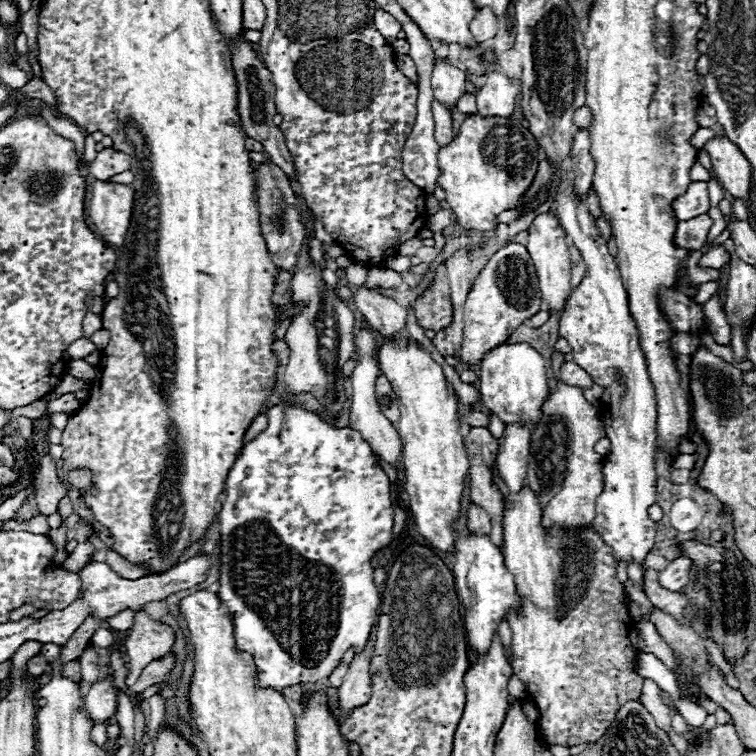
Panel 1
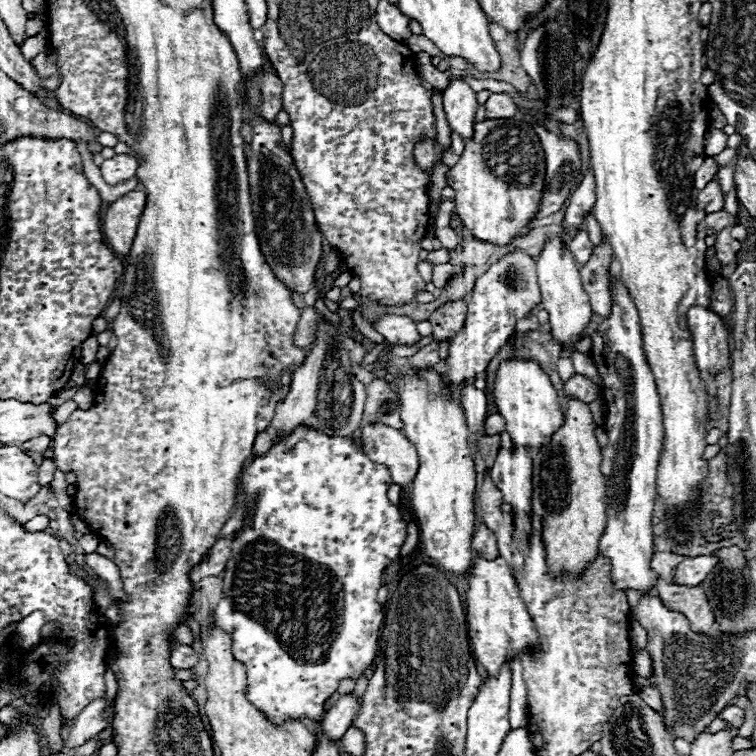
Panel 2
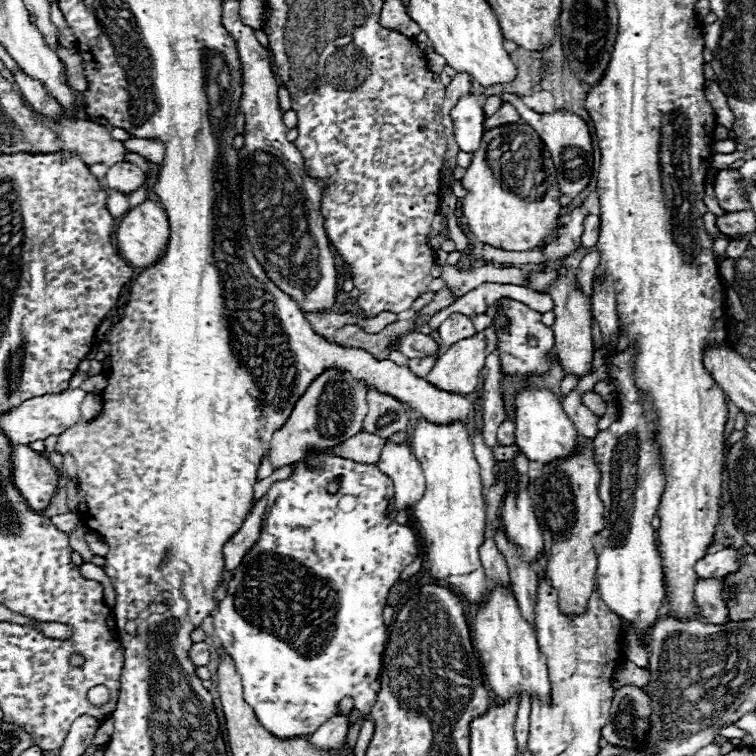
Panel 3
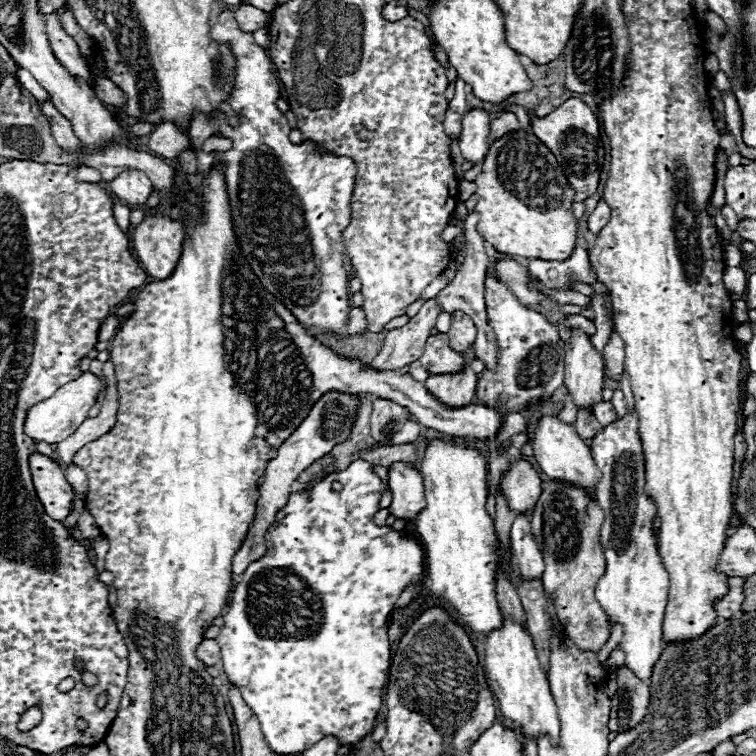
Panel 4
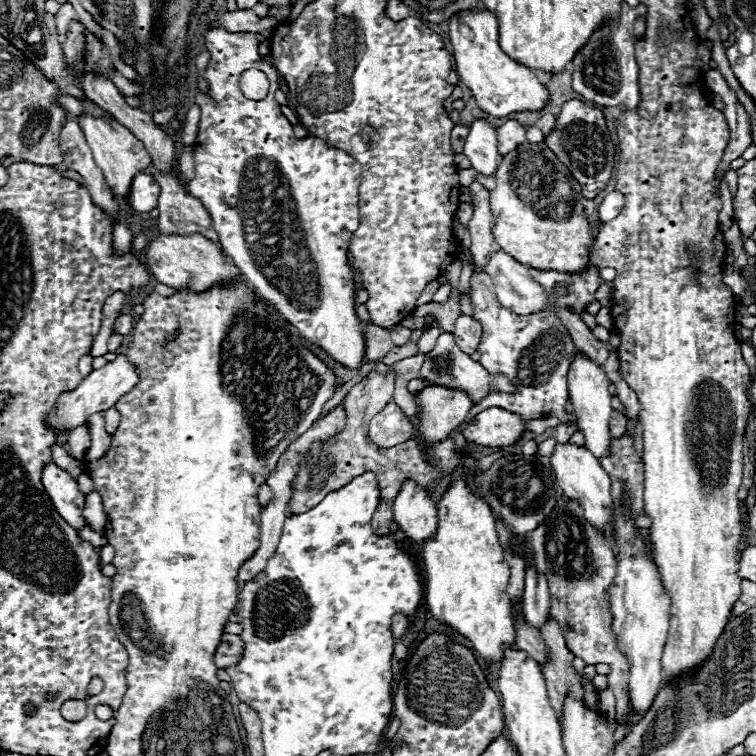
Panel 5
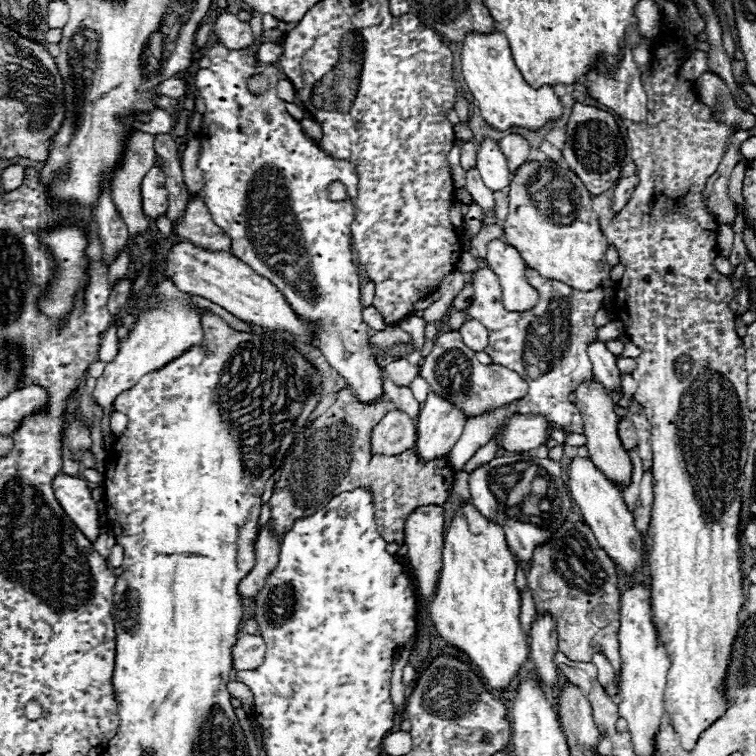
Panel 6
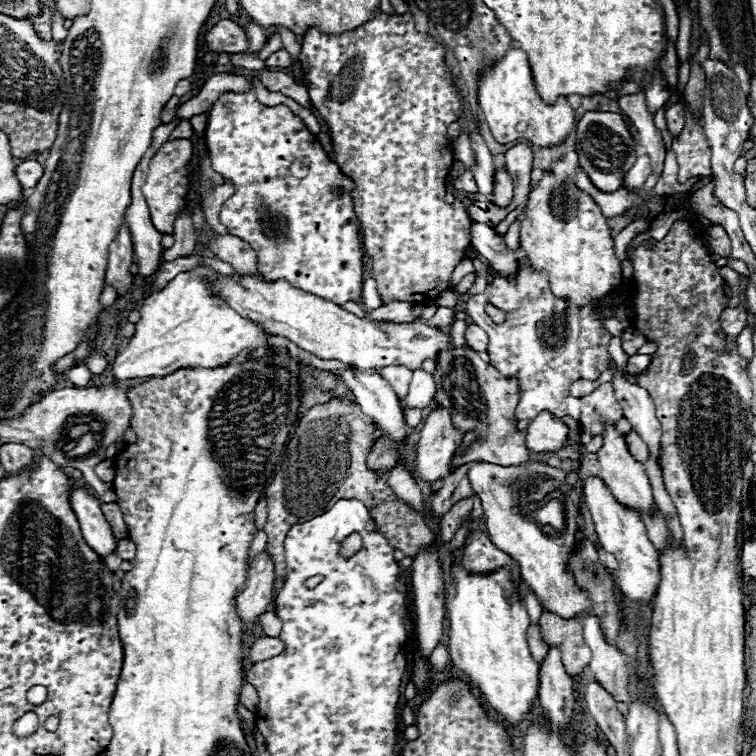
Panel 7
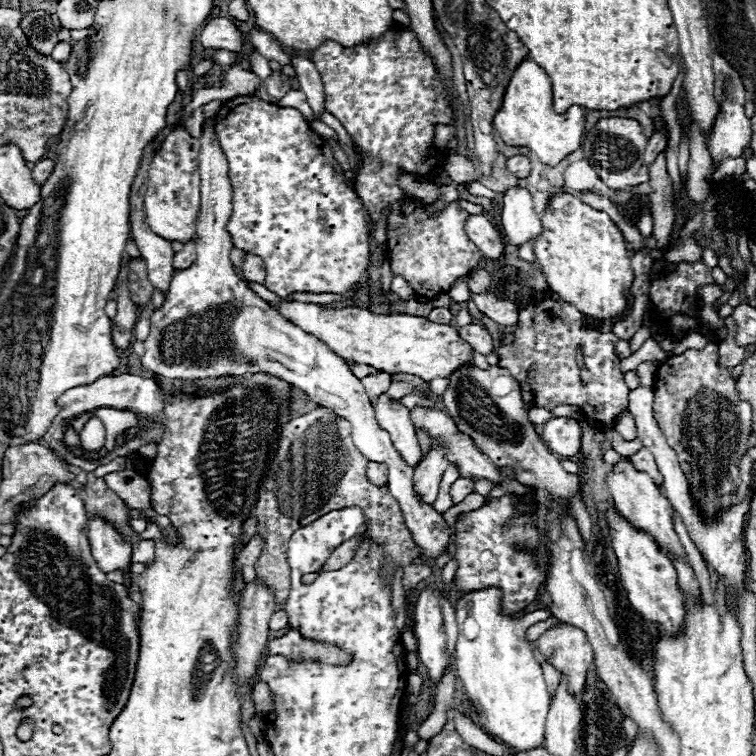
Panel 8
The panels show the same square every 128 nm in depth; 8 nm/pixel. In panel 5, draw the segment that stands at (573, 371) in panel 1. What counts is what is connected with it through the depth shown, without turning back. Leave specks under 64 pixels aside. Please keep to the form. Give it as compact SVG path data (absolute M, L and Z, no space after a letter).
M614 410L612 418L610 418L610 434L614 438L620 438L626 434L626 430L628 430L628 418L624 414L620 414L618 410Z

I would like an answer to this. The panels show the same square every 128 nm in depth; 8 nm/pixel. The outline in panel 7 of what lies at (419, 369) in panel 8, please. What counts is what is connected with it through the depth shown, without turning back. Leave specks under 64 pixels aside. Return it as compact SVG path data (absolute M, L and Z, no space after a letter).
M226 276L214 286L214 294L226 298L240 316L262 322L268 332L288 338L298 348L312 352L318 358L338 360L358 368L406 366L418 370L424 360L436 362L440 350L452 348L448 334L420 318L402 324L358 318L330 300L292 288L286 280L268 284L260 276Z

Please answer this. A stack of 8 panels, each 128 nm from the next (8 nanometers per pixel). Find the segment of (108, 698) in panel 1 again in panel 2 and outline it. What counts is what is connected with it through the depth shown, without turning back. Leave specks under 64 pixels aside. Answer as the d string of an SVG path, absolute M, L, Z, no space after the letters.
M94 700L92 704L88 704L78 718L74 720L72 732L66 738L66 748L76 750L82 744L86 744L88 740L92 740L98 732L102 732L104 728L108 728L108 720L110 720L110 708L106 700Z

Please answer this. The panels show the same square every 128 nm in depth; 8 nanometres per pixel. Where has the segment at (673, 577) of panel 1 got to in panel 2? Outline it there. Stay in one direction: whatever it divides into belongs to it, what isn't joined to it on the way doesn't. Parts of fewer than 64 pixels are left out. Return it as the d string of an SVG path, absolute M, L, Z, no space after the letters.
M696 556L696 558L684 558L674 572L674 580L680 586L696 586L700 584L708 572L712 572L712 568L718 566L718 558L716 556Z

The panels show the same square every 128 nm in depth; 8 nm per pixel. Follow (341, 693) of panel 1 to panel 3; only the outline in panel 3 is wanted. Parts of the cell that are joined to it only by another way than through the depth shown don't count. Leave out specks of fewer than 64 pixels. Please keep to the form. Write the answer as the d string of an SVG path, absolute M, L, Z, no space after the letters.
M334 716L330 718L326 724L322 724L312 736L310 736L310 744L318 750L338 750L344 744L348 732L348 720L342 716Z

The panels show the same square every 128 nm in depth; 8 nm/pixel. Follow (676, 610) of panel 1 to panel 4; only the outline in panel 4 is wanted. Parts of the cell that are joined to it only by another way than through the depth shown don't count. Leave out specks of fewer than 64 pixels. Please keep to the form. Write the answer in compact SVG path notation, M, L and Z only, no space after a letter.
M730 578L730 592L716 604L718 618L730 620L732 616L742 614L742 602L744 602L744 578Z

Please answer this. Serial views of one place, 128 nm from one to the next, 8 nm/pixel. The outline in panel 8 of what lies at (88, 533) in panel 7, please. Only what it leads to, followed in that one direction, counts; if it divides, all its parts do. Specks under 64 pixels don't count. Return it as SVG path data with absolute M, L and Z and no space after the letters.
M90 518L88 540L92 544L92 554L100 570L104 570L106 574L124 570L124 574L130 576L132 544L124 540L110 524L106 524L102 518Z

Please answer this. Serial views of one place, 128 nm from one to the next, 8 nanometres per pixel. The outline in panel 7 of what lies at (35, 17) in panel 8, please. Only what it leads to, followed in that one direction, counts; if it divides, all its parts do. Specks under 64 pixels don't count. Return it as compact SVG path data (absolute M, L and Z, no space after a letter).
M36 16L36 18L32 18L32 26L36 28L36 34L42 40L52 40L52 24L50 24L48 16Z

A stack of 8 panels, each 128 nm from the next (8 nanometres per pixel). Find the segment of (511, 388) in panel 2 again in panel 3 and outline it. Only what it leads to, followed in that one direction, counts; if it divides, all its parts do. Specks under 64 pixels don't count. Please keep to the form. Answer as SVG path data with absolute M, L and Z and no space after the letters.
M526 388L516 396L516 446L532 462L550 464L552 460L572 456L578 450L578 432L562 410L560 400L548 390Z

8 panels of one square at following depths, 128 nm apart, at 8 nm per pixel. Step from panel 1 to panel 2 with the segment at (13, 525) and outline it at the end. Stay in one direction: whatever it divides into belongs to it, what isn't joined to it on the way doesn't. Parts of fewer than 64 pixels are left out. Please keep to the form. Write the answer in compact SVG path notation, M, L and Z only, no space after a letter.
M40 514L40 516L32 518L32 520L28 520L28 522L24 524L24 528L26 528L26 530L30 530L30 532L36 532L36 530L46 530L46 528L48 528L48 524L50 524L50 518Z

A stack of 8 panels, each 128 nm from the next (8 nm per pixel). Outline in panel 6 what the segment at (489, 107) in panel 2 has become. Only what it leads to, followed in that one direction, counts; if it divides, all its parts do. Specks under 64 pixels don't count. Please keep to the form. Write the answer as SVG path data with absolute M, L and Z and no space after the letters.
M508 134L500 140L500 150L508 160L508 168L514 174L524 162L528 162L528 154L530 154L530 146L522 136L516 134Z

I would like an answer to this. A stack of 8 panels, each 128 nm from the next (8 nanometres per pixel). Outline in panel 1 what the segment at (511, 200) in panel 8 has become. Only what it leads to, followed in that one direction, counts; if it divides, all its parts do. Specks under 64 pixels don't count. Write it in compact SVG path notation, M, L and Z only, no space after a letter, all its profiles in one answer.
M436 62L432 72L432 90L434 90L434 100L442 102L452 112L458 106L458 98L466 92L464 70L454 68L448 62L444 64Z

